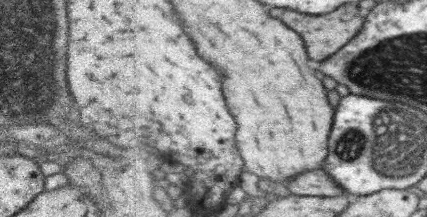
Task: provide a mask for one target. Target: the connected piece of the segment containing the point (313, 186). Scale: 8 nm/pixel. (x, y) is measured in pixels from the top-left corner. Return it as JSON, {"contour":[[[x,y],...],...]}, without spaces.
{"contour":[[[315,169],[311,173],[301,173],[294,177],[295,181],[287,181],[287,187],[295,195],[315,195],[315,197],[333,197],[343,195],[343,189],[337,187],[337,183],[329,177],[323,169]]]}

